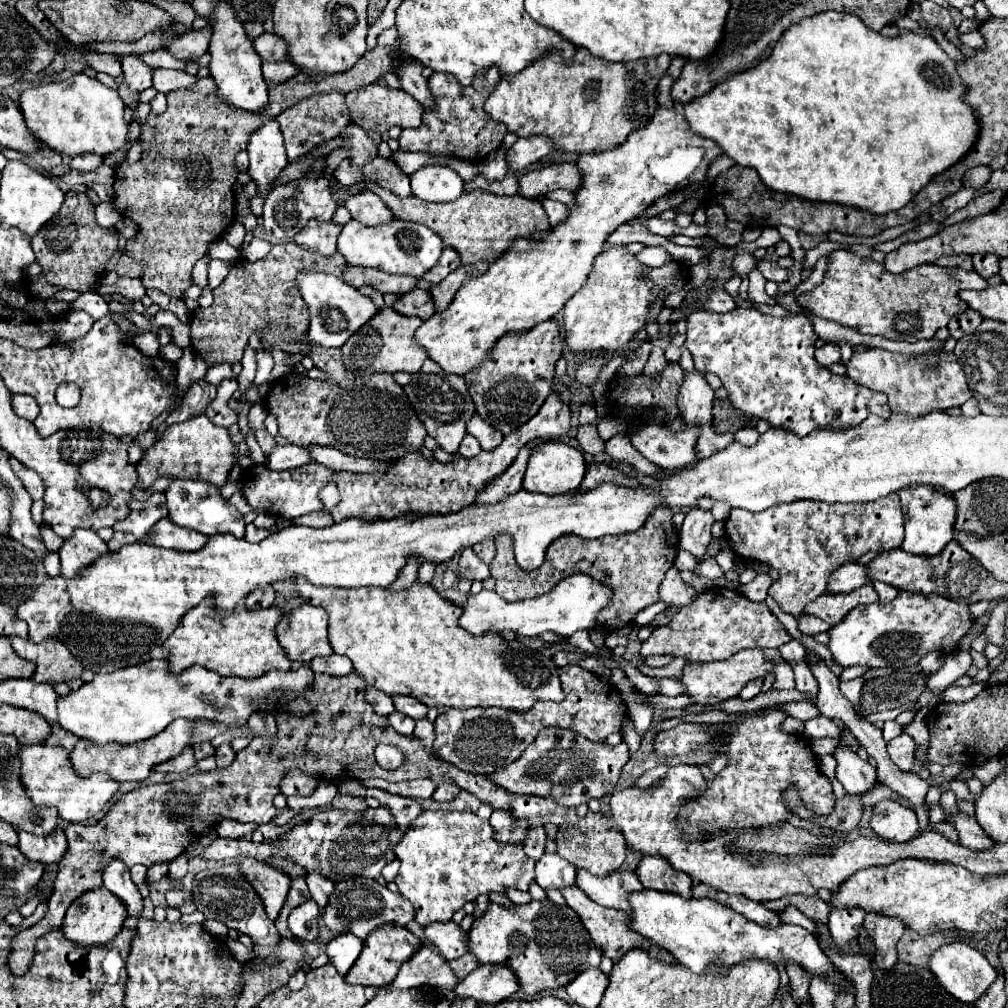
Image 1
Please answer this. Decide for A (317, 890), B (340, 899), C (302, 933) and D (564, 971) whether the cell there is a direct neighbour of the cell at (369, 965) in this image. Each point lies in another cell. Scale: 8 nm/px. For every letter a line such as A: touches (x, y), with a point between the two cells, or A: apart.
A: apart
B: touches (384, 926)
C: apart
D: apart

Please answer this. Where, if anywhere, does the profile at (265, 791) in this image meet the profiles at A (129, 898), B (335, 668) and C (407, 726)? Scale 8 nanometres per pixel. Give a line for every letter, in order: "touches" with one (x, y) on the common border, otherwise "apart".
A: touches (108, 862)
B: touches (335, 676)
C: touches (395, 730)

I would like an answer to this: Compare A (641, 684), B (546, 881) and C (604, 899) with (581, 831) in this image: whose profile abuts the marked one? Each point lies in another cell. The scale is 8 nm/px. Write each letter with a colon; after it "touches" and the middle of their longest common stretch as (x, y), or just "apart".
A: apart
B: touches (566, 860)
C: touches (596, 875)

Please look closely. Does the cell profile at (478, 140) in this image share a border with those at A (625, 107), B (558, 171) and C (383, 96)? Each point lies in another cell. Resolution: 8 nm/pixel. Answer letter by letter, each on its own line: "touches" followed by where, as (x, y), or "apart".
A: touches (487, 113)
B: apart
C: touches (416, 126)

